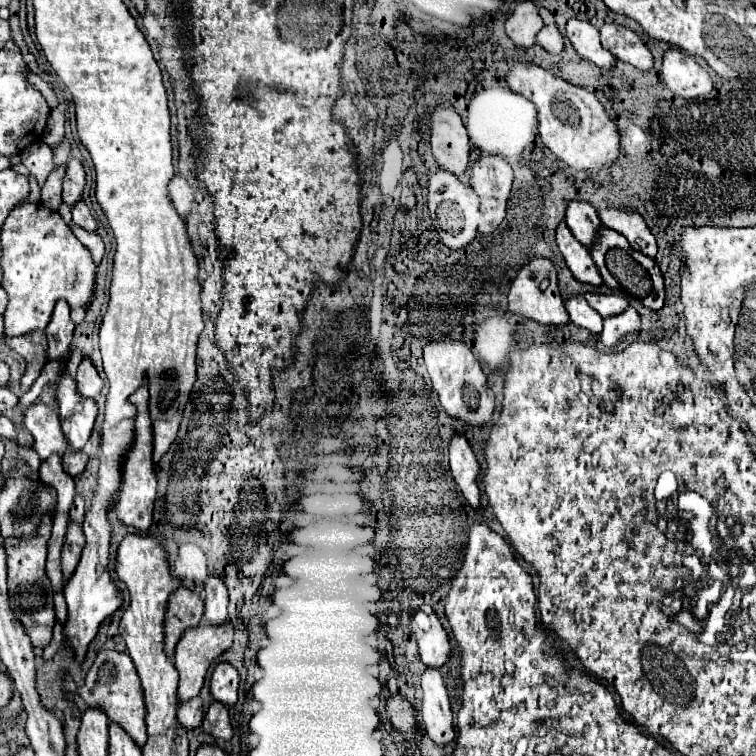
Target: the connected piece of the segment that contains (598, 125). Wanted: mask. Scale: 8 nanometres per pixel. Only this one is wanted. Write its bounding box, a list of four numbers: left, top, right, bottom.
[506,62,618,174]

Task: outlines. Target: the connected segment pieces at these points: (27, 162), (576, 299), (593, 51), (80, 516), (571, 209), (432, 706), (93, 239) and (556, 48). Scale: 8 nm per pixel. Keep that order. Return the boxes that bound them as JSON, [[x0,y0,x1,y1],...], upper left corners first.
[[22,140,54,188],[566,294,602,334],[566,18,614,70],[70,496,84,524],[566,200,598,248],[422,668,454,746],[72,224,104,262],[536,8,564,54]]

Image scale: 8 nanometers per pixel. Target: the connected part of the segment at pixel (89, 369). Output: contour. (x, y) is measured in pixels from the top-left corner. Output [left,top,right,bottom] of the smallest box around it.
[76,358,104,398]

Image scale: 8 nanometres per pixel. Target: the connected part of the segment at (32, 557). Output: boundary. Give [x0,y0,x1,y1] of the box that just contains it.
[4,512,54,648]

